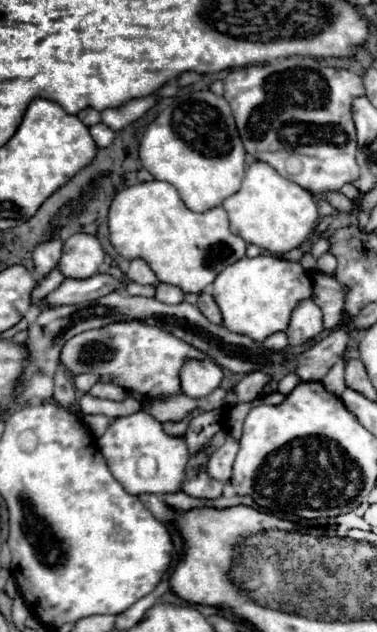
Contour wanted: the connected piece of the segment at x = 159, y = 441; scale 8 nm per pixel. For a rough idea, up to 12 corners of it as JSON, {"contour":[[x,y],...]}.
{"contour":[[146,411],[98,439],[130,495],[182,489],[184,439]]}

